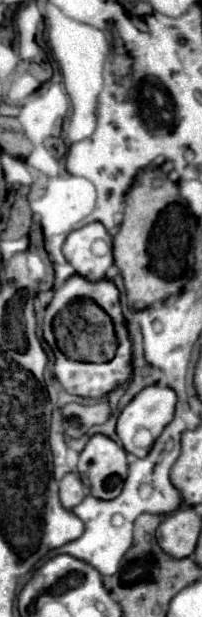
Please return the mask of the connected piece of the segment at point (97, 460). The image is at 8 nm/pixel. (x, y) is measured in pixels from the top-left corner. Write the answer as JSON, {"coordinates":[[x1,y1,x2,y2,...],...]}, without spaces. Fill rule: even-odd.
{"coordinates":[[93,435,79,455,77,471,87,481,91,495,117,497,127,477,127,453,107,435]]}

